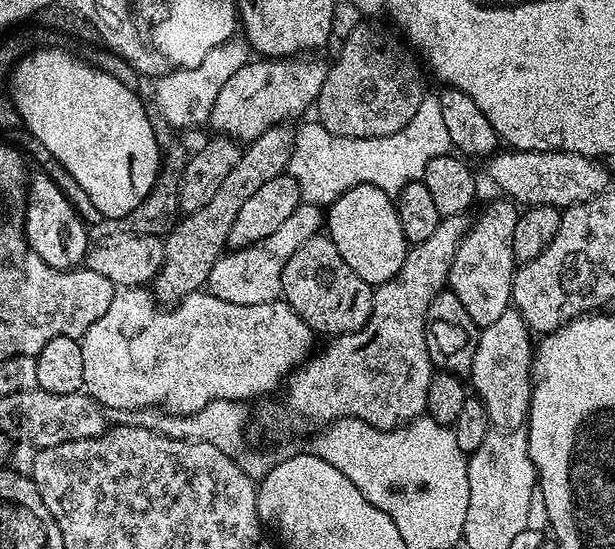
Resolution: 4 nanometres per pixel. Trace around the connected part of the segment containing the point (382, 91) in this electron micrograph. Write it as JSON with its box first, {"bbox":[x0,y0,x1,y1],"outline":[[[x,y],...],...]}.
{"bbox":[315,20,427,137],"outline":[[[362,20],[361,25],[355,27],[355,31],[351,31],[351,35],[347,35],[340,42],[341,50],[338,51],[333,65],[331,61],[328,66],[329,74],[323,83],[323,91],[317,97],[315,113],[318,113],[316,116],[319,122],[326,131],[340,137],[395,135],[395,131],[411,123],[411,115],[419,111],[419,103],[423,103],[423,99],[427,96],[425,81],[421,78],[422,66],[418,58],[407,48],[406,42],[400,36],[392,37],[383,26],[372,25],[369,21],[372,20]]]}

